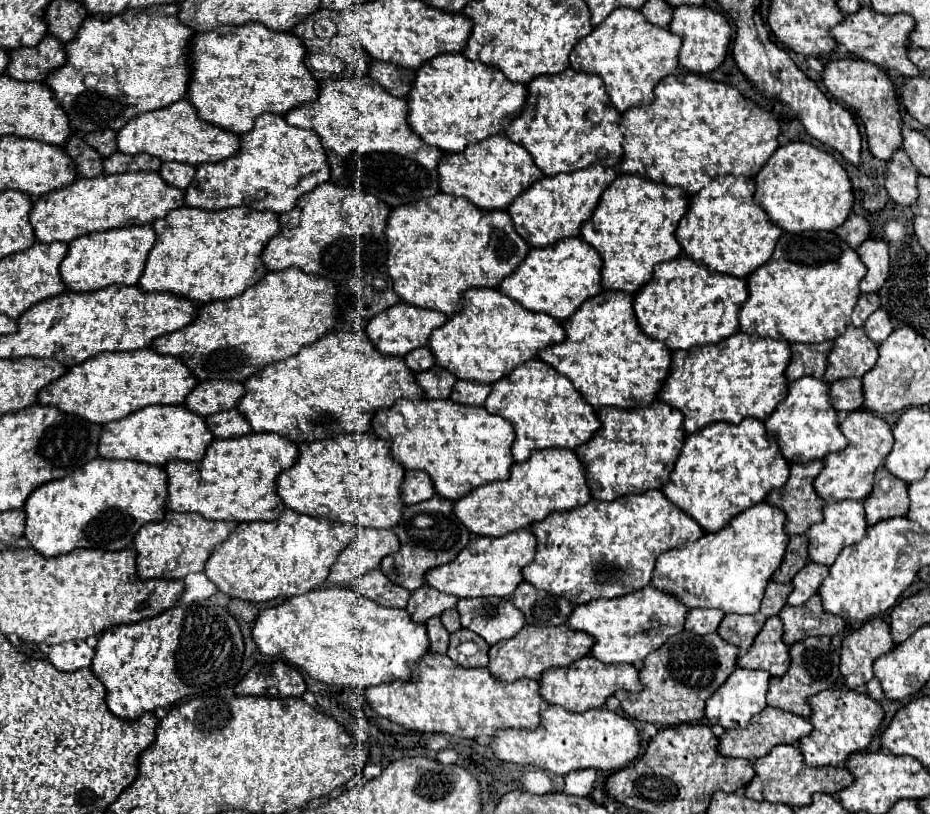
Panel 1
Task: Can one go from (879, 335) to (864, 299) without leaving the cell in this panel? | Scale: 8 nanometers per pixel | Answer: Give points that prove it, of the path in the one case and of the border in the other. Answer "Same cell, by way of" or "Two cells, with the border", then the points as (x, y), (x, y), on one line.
Two cells, with the border (862, 327), (863, 324), (867, 321), (867, 318), (872, 313), (875, 313), (875, 310), (878, 310), (880, 307)

